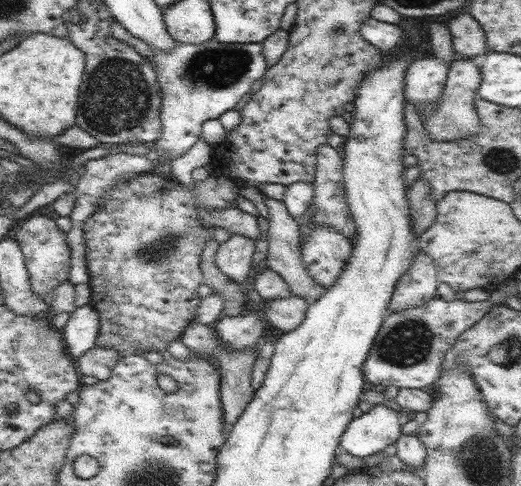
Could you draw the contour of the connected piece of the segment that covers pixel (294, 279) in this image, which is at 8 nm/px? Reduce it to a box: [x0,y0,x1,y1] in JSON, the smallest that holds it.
[264,198,327,302]

